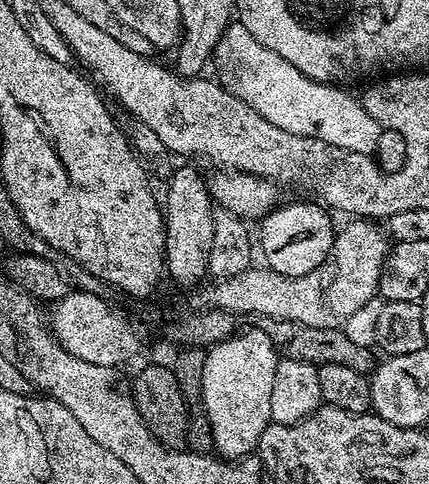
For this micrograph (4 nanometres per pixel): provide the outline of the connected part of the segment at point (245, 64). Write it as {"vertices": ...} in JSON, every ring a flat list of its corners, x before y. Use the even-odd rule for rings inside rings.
{"vertices":[[246,40,247,42,227,42,215,47,214,61,219,61,219,74,223,89,237,95,249,108,271,124,277,124,277,128,285,128,285,132,293,132,310,138,320,138,334,146,340,146,353,152,374,155,377,148,377,136,379,135,380,123,375,123,375,118,354,98,351,94,339,90,338,85,330,82,315,82,305,72,298,70,285,56,279,56,269,48,265,48,259,42]]}

